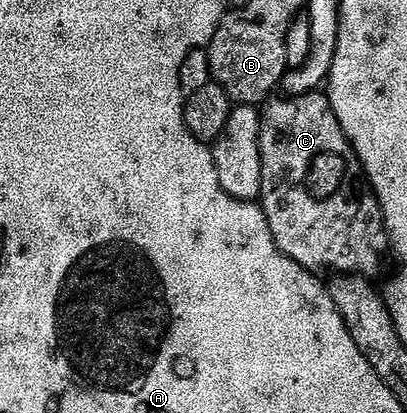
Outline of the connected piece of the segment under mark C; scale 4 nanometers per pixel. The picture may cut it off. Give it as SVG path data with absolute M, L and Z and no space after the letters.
M310 93L282 98L274 98L268 104L270 107L264 108L261 120L263 206L277 248L314 273L325 270L373 277L380 269L385 254L390 254L391 240L381 202L373 191L361 158L357 156L356 147L345 134L328 94Z

